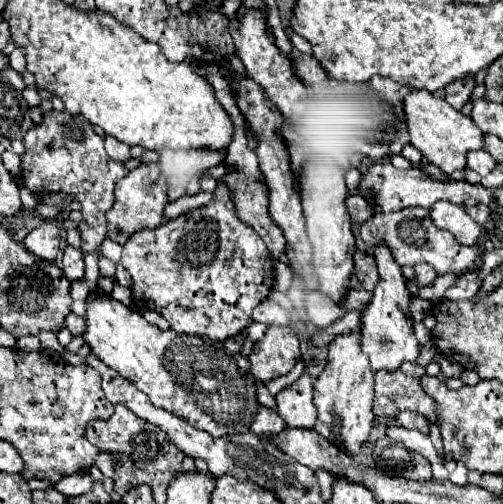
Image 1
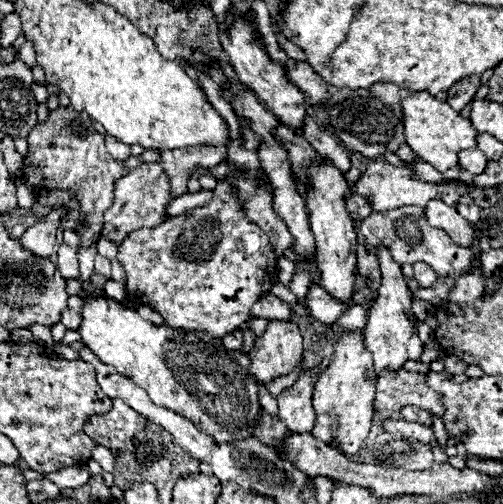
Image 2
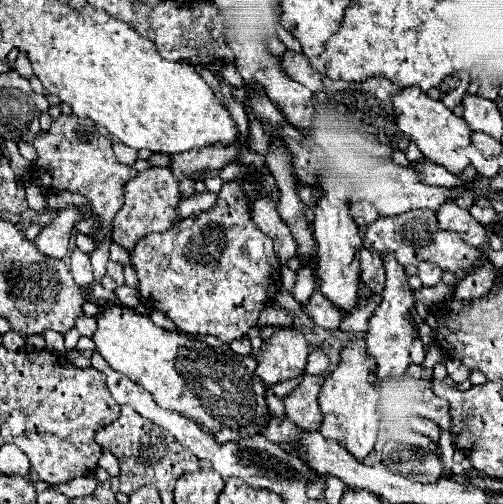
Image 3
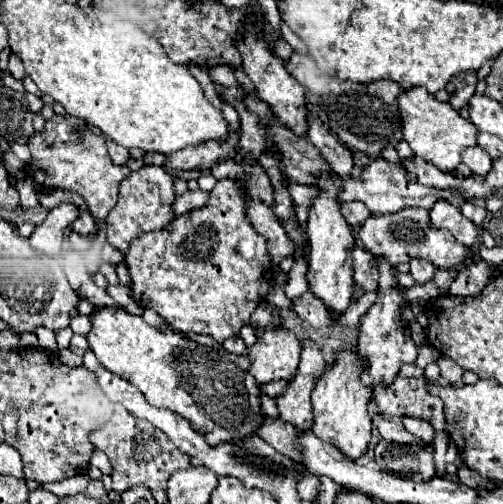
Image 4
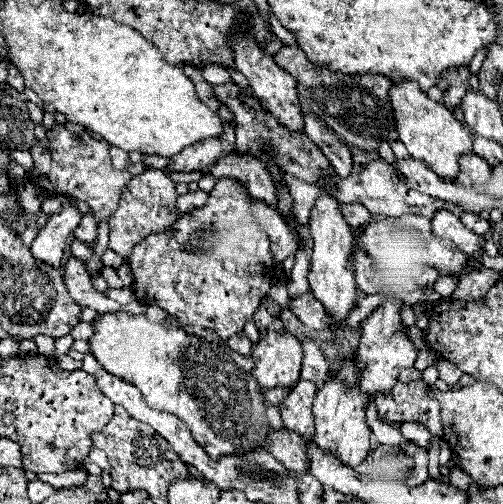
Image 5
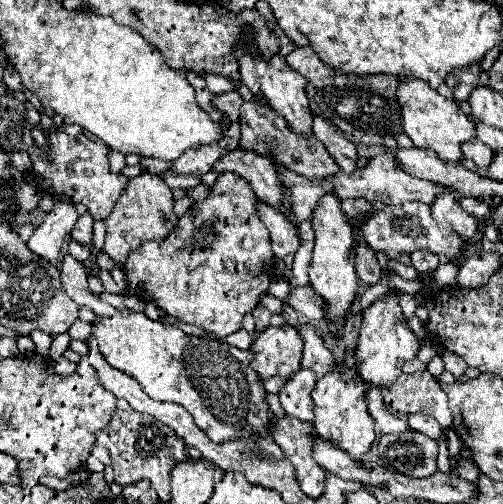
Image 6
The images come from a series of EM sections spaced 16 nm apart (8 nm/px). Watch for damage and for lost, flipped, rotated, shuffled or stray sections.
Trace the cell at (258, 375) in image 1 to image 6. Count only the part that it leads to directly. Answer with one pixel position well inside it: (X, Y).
(278, 352)

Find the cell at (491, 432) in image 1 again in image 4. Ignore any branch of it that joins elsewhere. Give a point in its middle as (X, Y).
(483, 421)

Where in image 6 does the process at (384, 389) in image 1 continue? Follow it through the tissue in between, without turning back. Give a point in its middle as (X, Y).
(418, 393)

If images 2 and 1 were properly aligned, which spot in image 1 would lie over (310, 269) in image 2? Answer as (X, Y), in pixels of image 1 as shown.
(306, 275)

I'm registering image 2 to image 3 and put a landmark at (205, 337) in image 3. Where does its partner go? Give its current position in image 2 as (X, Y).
(195, 332)

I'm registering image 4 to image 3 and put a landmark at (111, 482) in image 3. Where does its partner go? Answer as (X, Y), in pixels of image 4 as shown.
(104, 481)

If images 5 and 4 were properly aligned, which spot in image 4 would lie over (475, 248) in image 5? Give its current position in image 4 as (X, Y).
(472, 239)

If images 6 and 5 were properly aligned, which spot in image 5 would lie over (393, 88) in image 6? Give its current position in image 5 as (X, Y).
(382, 88)

